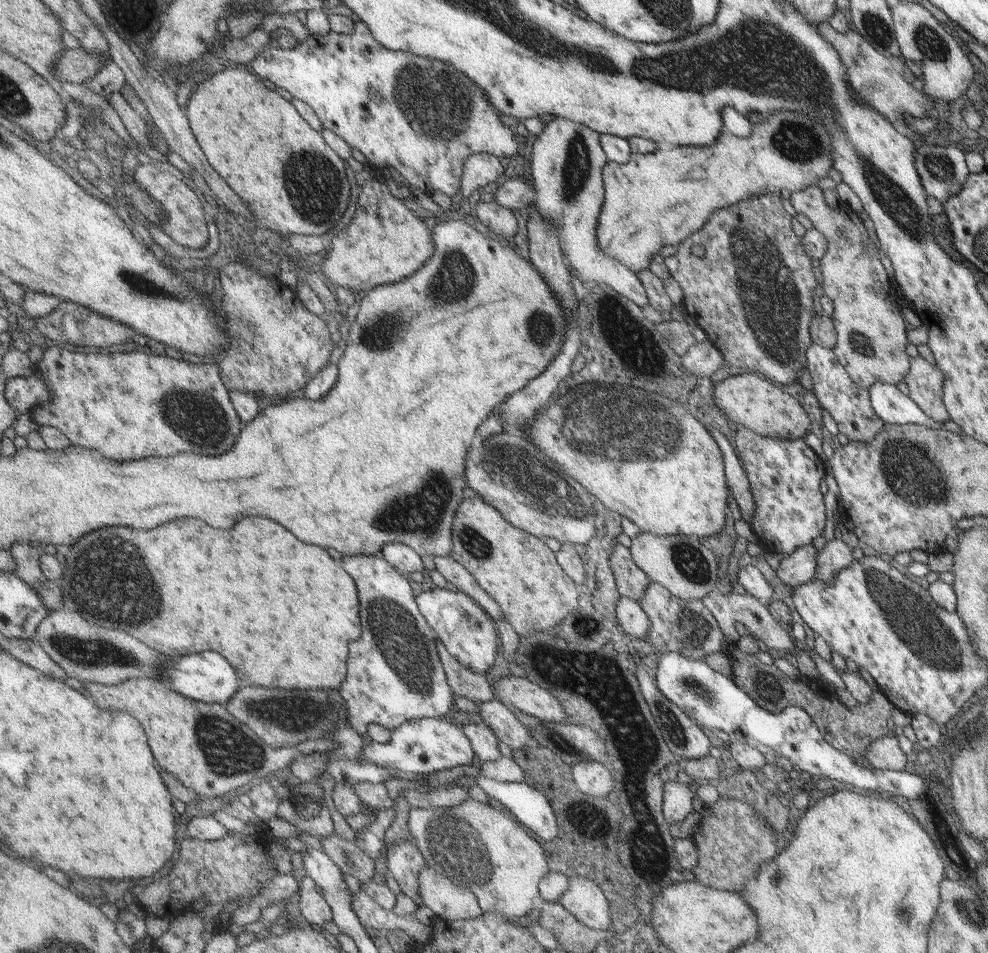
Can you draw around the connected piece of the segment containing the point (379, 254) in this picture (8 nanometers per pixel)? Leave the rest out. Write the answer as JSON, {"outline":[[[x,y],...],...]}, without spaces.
{"outline":[[[371,178],[361,184],[352,221],[342,231],[332,233],[332,247],[322,267],[335,286],[365,292],[385,282],[407,279],[431,258],[434,250],[434,240],[429,240],[427,226],[423,226],[401,200],[393,198],[384,182]]]}

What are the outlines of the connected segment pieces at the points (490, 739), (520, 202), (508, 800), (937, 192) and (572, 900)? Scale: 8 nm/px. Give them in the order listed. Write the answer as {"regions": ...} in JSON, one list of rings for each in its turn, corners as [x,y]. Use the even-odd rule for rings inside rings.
{"regions":[[[[465,724],[460,727],[461,732],[471,746],[474,756],[480,762],[491,762],[502,757],[499,751],[497,738],[484,724]]],[[[507,175],[493,194],[494,202],[510,210],[526,208],[534,200],[531,184],[523,176]]],[[[478,775],[474,781],[490,800],[517,816],[521,824],[531,828],[531,832],[541,839],[555,836],[557,824],[549,802],[527,780],[521,783],[496,782]]],[[[919,141],[915,169],[923,190],[941,204],[952,199],[967,179],[963,152],[951,145],[935,146]]],[[[569,877],[568,889],[558,903],[588,929],[605,933],[611,927],[607,900],[599,887],[585,877]]]]}

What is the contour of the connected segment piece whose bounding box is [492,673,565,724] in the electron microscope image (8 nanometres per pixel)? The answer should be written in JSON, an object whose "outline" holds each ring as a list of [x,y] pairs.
{"outline":[[[512,673],[499,678],[492,686],[492,695],[511,712],[519,710],[538,718],[542,724],[563,723],[565,720],[558,698],[520,674]]]}

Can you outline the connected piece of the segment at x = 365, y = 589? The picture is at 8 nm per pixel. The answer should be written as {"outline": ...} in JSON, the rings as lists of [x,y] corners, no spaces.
{"outline":[[[379,554],[347,556],[343,560],[343,566],[358,586],[359,617],[362,620],[362,636],[356,642],[351,642],[347,658],[347,679],[339,689],[349,706],[351,723],[359,730],[359,734],[365,736],[367,724],[370,723],[393,731],[409,720],[443,718],[454,708],[454,692],[446,680],[442,662],[439,661],[438,654],[435,654],[434,630],[425,624],[425,619],[417,610],[409,584]]]}

